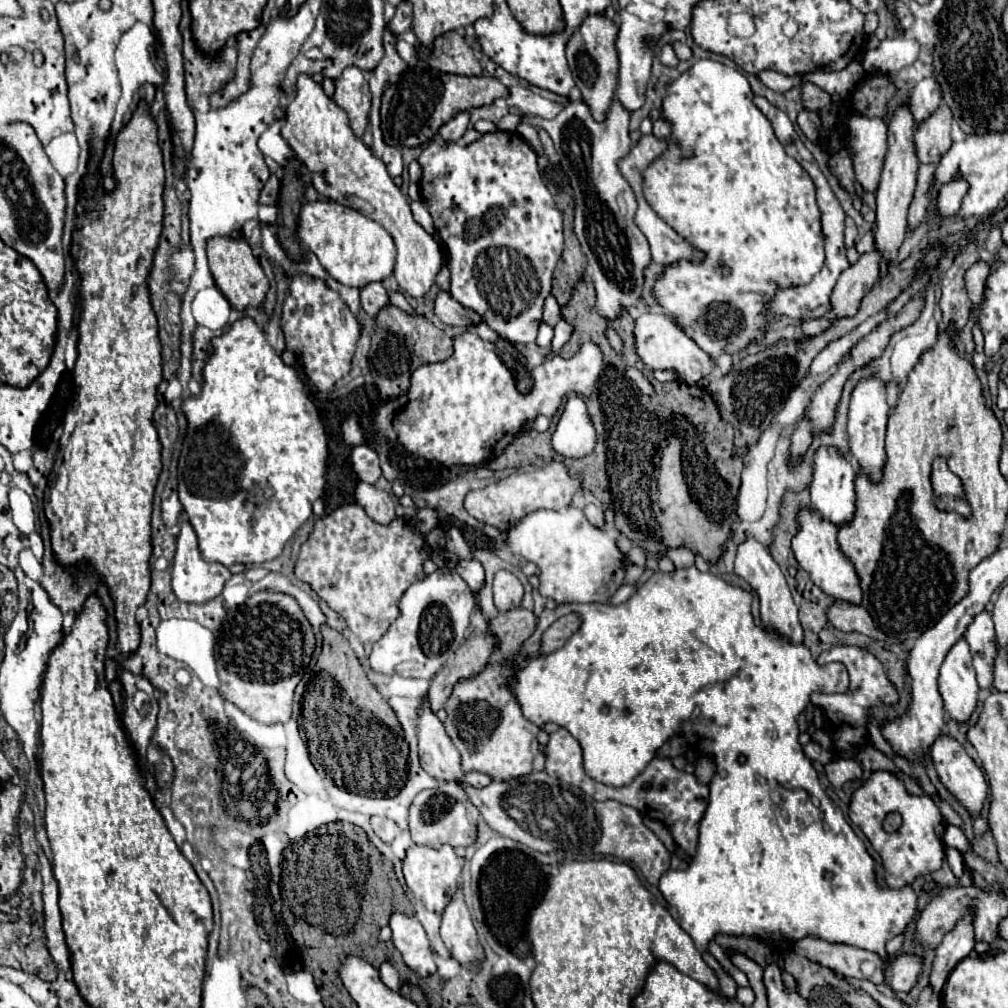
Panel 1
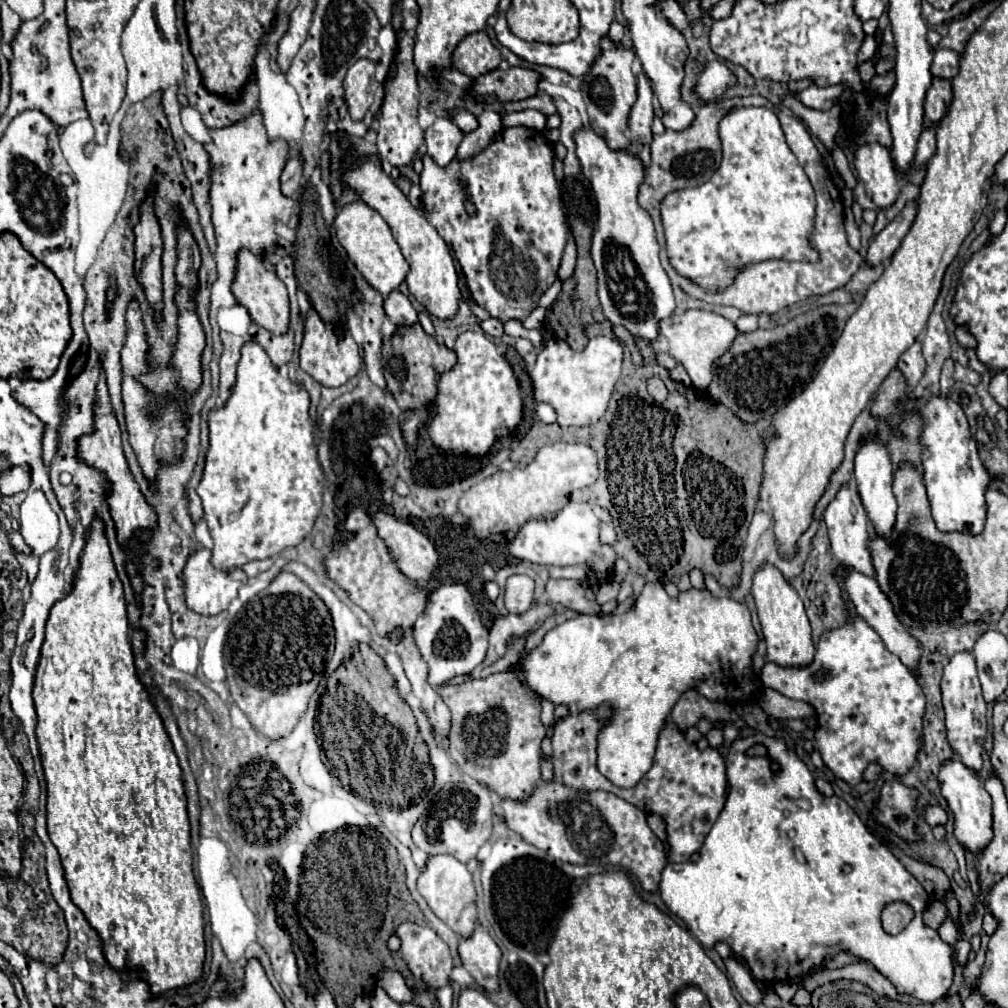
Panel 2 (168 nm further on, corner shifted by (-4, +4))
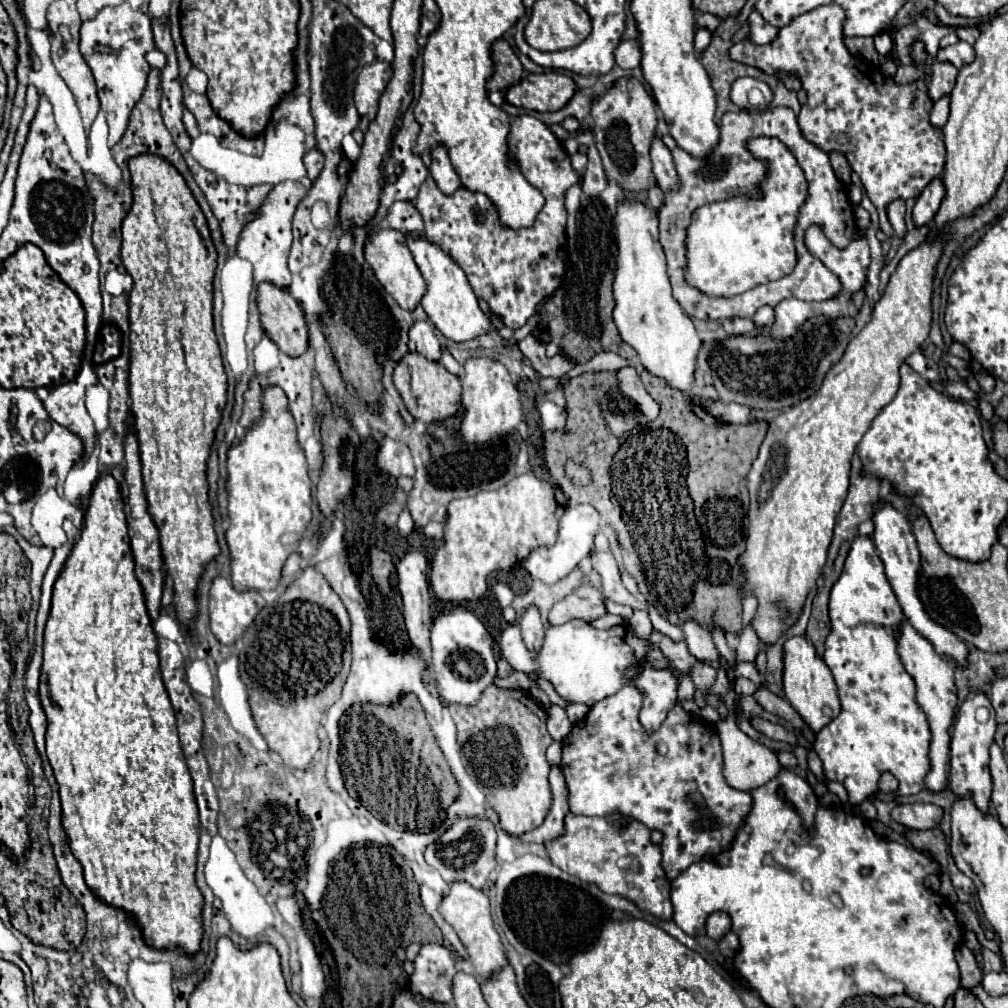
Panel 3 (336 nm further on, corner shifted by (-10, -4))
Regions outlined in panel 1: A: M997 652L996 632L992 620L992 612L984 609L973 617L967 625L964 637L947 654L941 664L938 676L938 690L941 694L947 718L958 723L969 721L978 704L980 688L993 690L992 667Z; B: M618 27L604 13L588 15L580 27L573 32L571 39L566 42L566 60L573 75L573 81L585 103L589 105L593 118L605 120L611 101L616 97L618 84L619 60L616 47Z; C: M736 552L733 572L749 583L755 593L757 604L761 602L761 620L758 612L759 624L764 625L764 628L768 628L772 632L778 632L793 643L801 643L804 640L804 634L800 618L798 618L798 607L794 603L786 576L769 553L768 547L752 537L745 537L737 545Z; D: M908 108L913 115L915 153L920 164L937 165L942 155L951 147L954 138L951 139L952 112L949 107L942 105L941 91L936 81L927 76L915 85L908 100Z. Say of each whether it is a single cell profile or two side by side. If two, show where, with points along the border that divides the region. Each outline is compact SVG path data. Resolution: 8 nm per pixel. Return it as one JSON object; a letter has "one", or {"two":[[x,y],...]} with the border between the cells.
{"A":{"two":[[963,637],[966,639],[972,668],[975,672],[975,679],[980,687]]},"B":"one","C":"one","D":{"two":[[941,104],[928,117],[916,129]]}}

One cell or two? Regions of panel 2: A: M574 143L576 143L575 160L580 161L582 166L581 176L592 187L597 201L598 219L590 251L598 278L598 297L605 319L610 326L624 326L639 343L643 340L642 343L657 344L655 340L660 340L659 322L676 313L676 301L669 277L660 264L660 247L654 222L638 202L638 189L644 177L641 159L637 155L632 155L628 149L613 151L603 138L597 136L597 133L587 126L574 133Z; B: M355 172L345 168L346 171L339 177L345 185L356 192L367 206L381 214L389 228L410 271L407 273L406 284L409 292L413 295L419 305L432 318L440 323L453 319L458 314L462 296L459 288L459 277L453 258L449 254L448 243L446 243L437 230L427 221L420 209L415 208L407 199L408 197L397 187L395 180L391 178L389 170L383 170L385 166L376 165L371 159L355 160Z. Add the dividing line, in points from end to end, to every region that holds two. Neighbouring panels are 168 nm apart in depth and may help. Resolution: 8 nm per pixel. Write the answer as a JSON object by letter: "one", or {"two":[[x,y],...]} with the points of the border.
{"A":"one","B":"one"}

